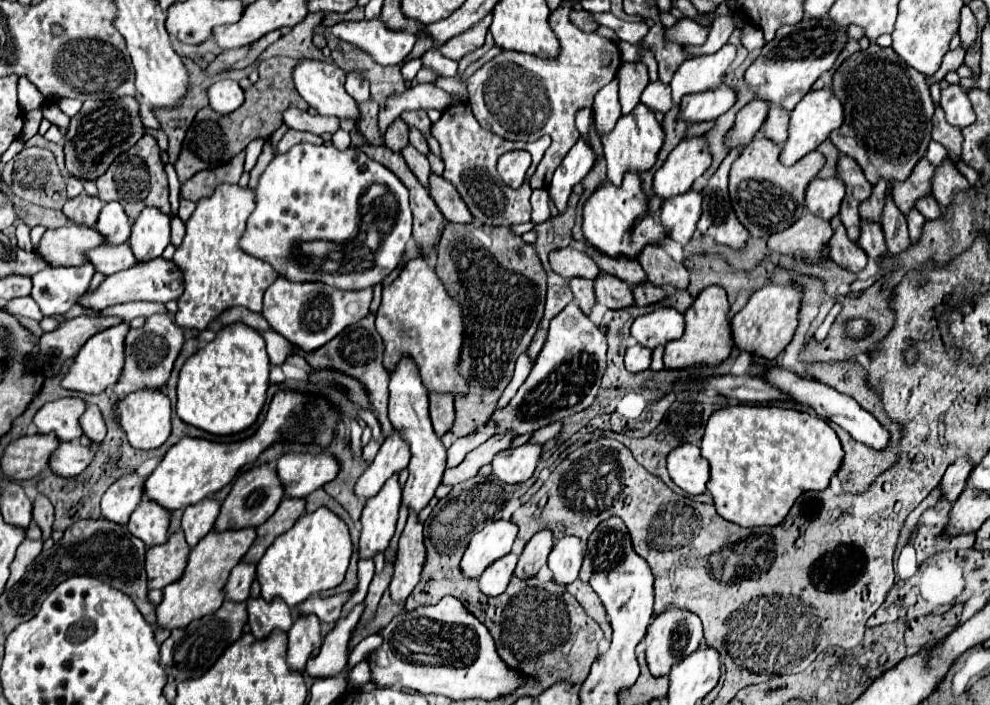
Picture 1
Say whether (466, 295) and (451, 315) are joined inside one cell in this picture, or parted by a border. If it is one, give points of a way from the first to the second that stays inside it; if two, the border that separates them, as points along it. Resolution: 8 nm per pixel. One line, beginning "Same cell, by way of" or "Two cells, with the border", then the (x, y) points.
Two cells, with the border (433, 264), (437, 277), (445, 284), (447, 291), (461, 304), (463, 310), (464, 345), (458, 370), (467, 380), (468, 393)

